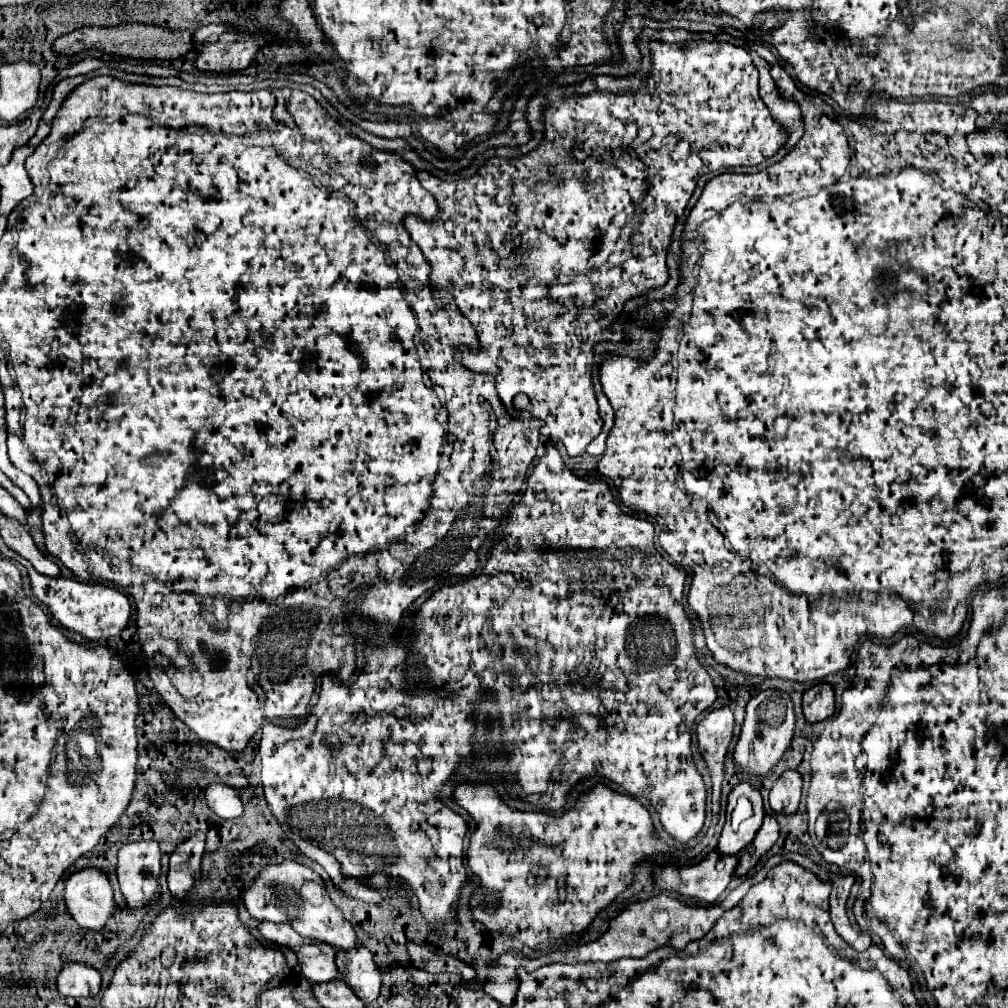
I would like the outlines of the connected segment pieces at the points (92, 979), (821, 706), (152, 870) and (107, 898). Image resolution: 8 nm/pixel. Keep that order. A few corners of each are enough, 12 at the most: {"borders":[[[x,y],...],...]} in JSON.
{"borders":[[[67,962],[57,976],[63,996],[91,998],[101,974],[87,964]],[[813,684],[803,694],[807,722],[835,712],[833,686]],[[155,840],[123,844],[117,878],[131,908],[159,888]],[[83,868],[65,880],[65,904],[83,928],[115,910],[107,872]]]}

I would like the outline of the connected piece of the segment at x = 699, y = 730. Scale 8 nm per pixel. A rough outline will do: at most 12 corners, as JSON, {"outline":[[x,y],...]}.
{"outline":[[731,708],[707,712],[696,727],[713,774],[713,812],[721,808],[725,756],[733,740]]}

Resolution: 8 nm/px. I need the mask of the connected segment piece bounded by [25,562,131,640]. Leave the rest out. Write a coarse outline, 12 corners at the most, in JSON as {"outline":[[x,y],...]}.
{"outline":[[29,572],[35,598],[67,630],[117,636],[131,602],[121,590]]}

